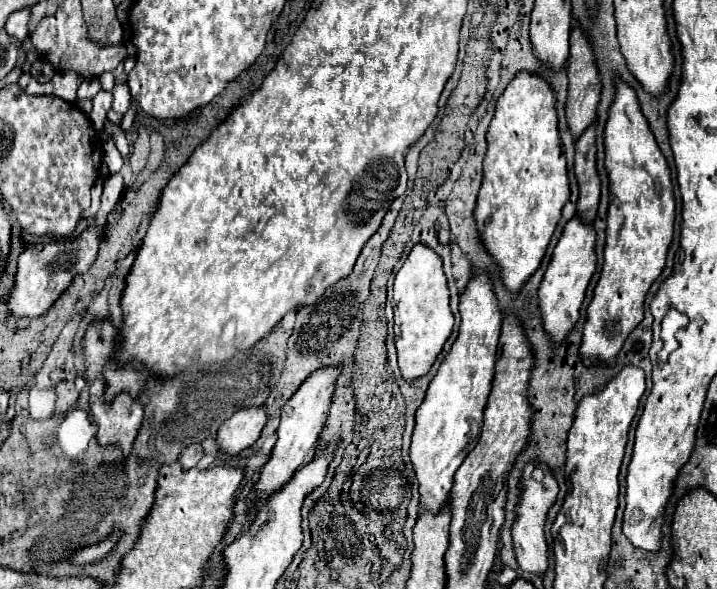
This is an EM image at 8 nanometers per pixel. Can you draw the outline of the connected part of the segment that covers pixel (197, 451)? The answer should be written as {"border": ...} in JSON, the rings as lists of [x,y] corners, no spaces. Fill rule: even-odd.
{"border":[[[195,443],[195,445],[189,445],[189,447],[185,447],[185,449],[181,451],[177,463],[179,463],[183,469],[191,469],[191,467],[195,467],[195,465],[199,463],[201,457],[203,457],[203,447],[201,447],[199,443]]]}

